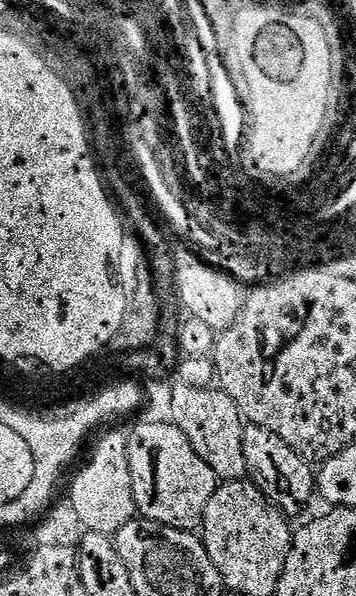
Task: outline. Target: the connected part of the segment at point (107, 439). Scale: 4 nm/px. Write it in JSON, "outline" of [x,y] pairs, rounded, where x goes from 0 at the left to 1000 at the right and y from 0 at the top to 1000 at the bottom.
{"outline":[[[315,721],[306,728],[289,728],[278,730],[281,743],[272,745],[258,770],[216,792],[213,804],[202,809],[197,836],[247,889],[323,893],[388,862],[360,770],[362,723]]]}

